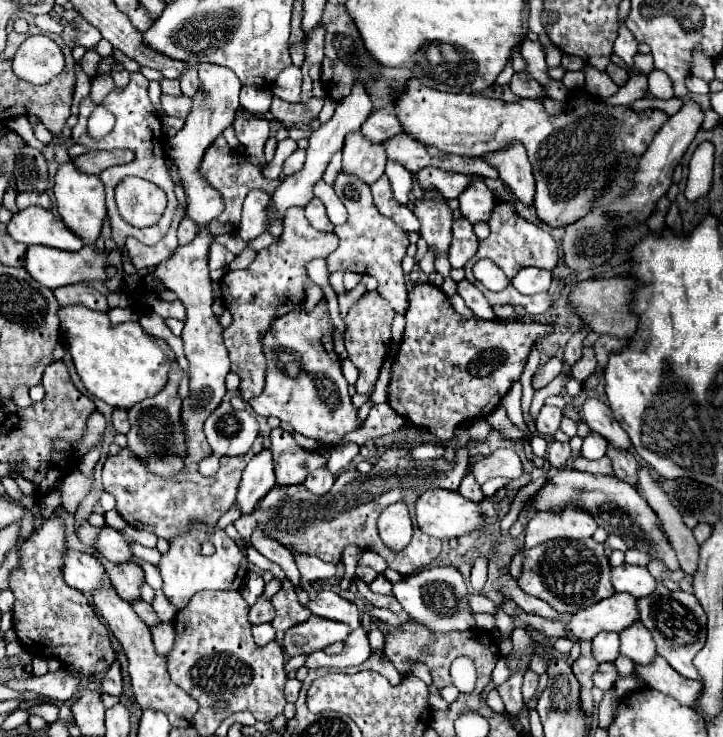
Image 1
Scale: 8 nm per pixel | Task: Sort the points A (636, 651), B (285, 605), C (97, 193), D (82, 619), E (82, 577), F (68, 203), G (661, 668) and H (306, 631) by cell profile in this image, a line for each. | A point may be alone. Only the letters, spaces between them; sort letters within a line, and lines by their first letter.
A
B
C F
D
E
G
H

